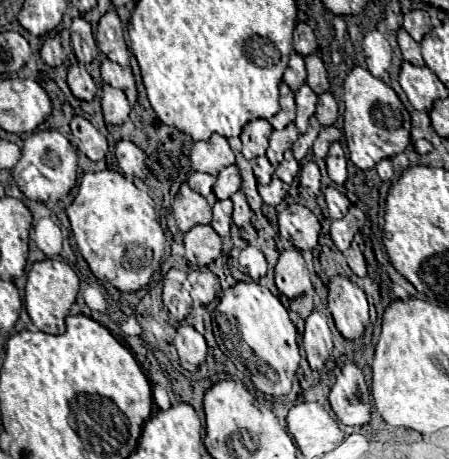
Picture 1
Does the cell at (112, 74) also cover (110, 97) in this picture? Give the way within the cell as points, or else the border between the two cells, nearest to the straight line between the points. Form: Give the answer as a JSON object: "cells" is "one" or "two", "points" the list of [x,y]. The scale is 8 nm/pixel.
{"cells":"two","points":[[104,84],[110,84],[115,88],[120,88],[121,90],[123,90],[123,92],[125,92],[125,94],[127,95],[129,102],[132,105]]}

